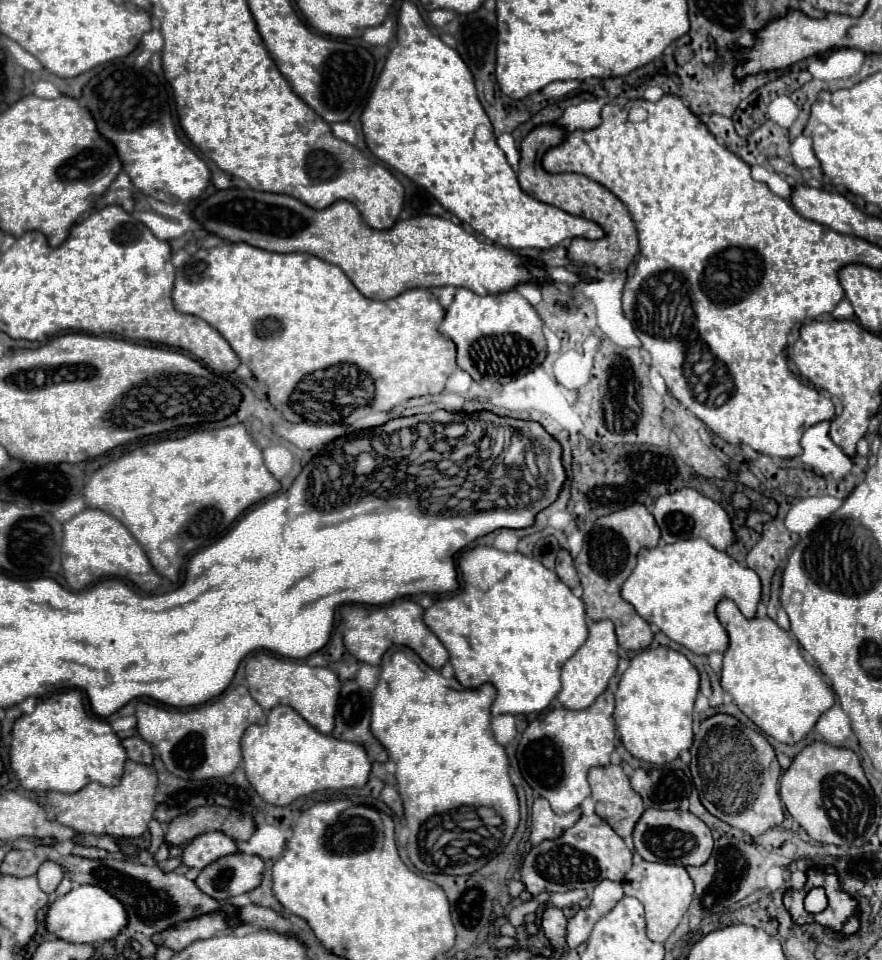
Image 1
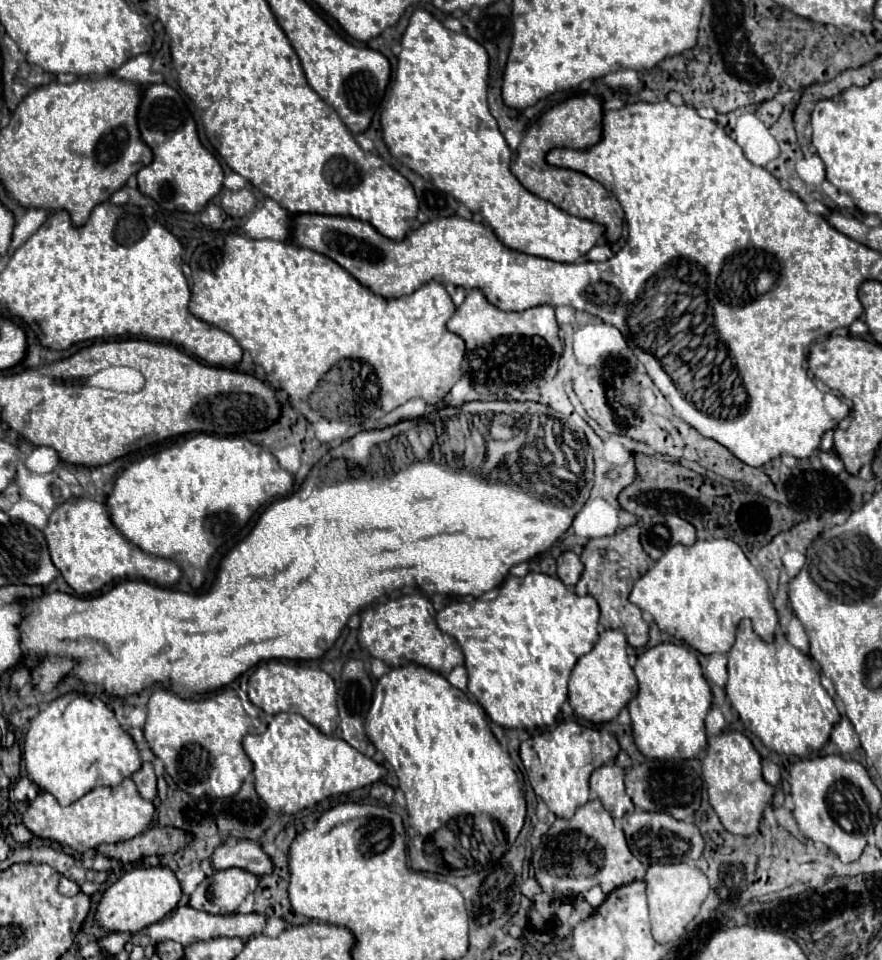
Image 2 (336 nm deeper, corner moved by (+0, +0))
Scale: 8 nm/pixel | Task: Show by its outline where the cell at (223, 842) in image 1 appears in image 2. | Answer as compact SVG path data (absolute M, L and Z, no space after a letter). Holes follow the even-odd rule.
M237 841L235 845L223 843L213 851L211 863L213 863L213 869L217 869L217 871L229 869L229 867L239 867L257 877L273 871L271 859L265 855L261 845L255 841Z

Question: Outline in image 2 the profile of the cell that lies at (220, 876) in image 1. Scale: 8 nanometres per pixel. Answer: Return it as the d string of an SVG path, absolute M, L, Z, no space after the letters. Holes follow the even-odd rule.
M223 869L207 877L191 895L189 905L213 915L235 913L247 893L257 889L259 879L245 869Z

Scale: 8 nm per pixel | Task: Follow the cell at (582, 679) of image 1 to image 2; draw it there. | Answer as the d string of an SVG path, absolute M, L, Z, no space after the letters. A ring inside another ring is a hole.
M619 629L599 633L595 647L577 659L569 677L569 705L579 717L599 725L613 719L637 695L637 677L627 661L627 639Z

